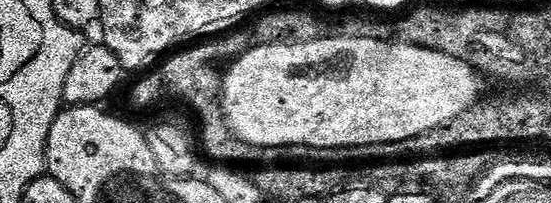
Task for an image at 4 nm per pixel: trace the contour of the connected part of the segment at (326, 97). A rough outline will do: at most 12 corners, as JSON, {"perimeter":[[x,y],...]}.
{"perimeter":[[398,39],[255,45],[221,81],[262,150],[392,145],[474,110],[469,62]]}

